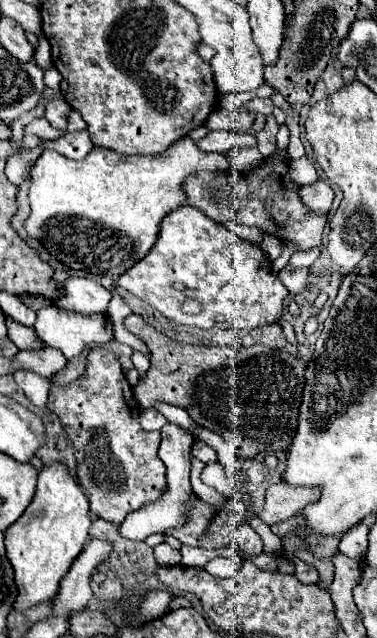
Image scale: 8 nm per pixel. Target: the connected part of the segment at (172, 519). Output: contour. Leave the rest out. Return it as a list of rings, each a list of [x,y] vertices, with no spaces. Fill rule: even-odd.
[[[168,423],[162,429],[162,443],[158,449],[160,459],[166,465],[166,491],[162,493],[162,499],[158,501],[150,501],[146,505],[142,505],[138,511],[132,511],[126,515],[126,519],[122,521],[120,535],[124,539],[132,539],[132,541],[144,541],[148,535],[152,533],[166,533],[168,529],[178,529],[188,521],[188,513],[190,513],[190,501],[192,501],[192,487],[190,487],[190,449],[188,445],[192,445],[194,437],[188,435],[186,431],[182,431],[178,425]]]

